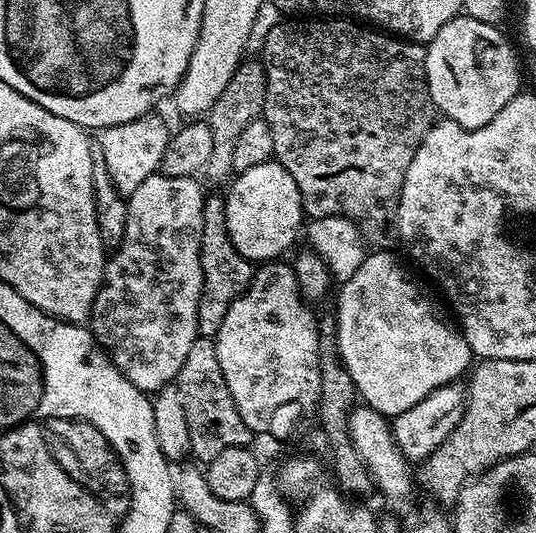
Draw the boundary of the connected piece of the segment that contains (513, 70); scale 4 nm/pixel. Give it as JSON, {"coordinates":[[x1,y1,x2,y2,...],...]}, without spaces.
{"coordinates":[[459,16,448,20,426,46,426,79,435,107,449,121,464,128,480,128,520,93,518,58,503,31,475,18]]}

